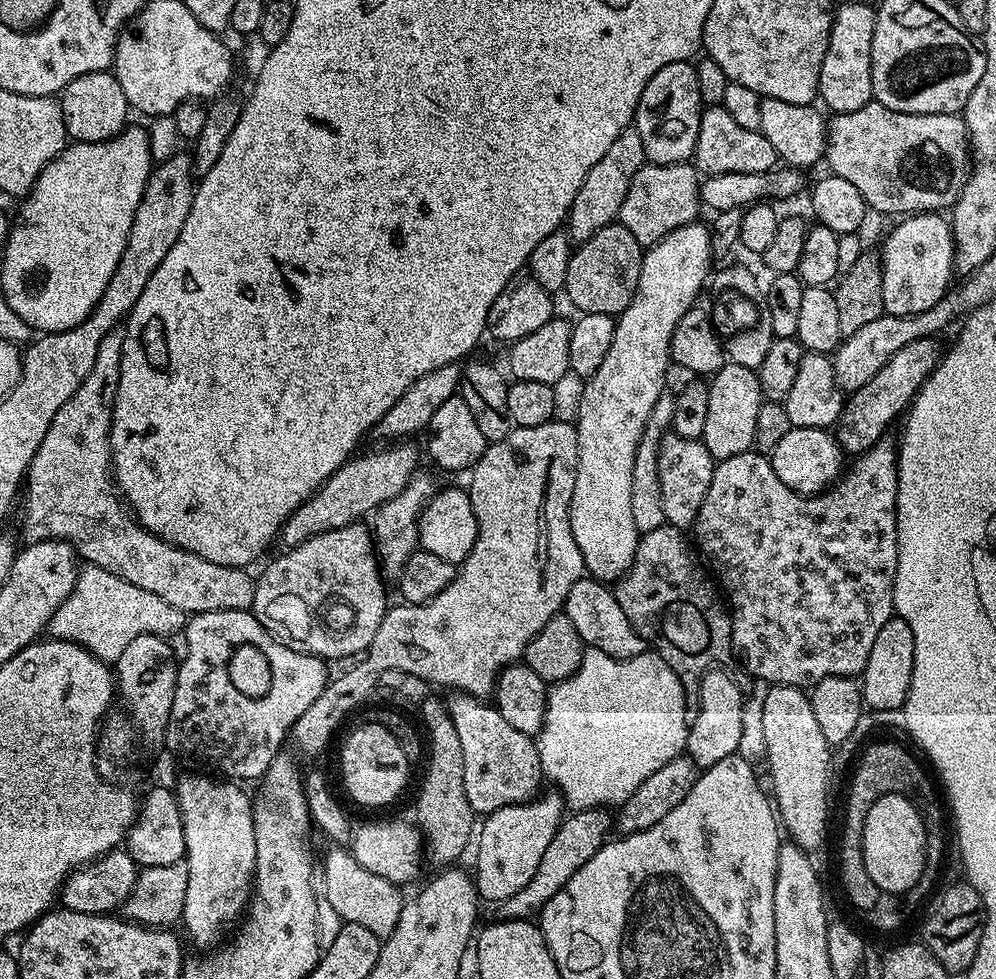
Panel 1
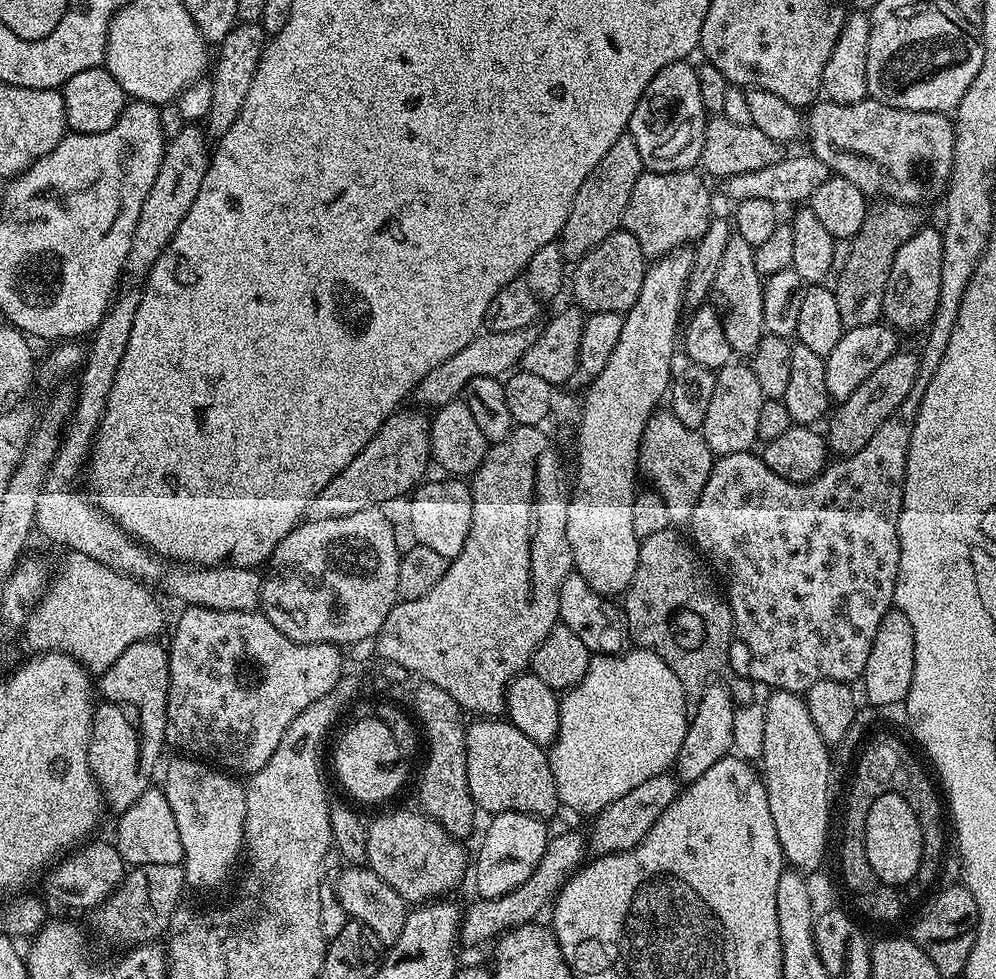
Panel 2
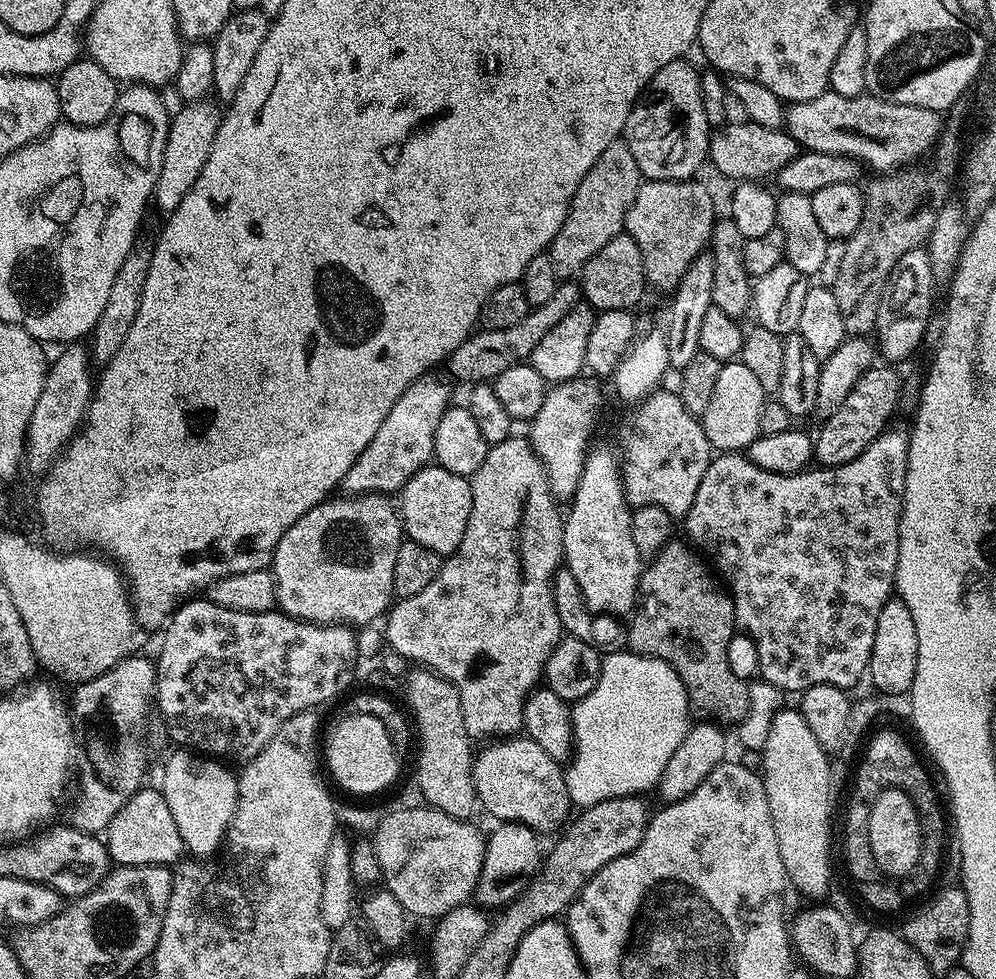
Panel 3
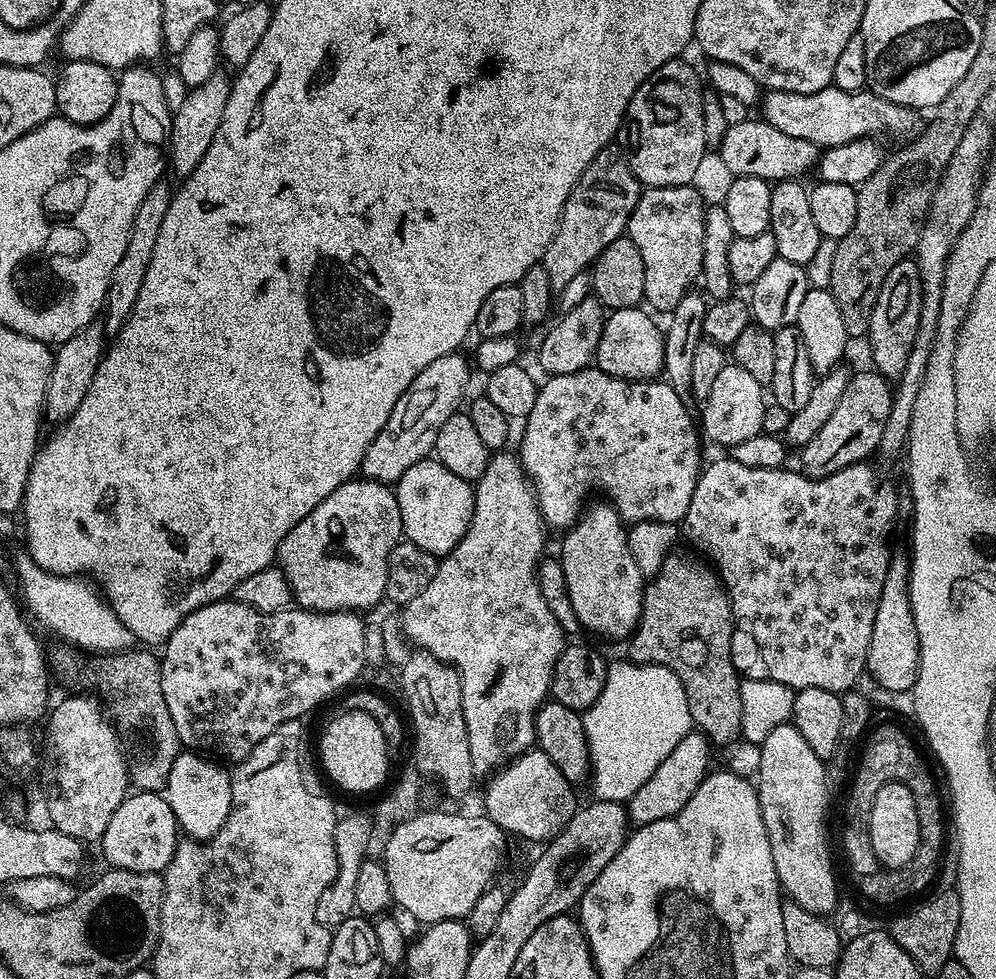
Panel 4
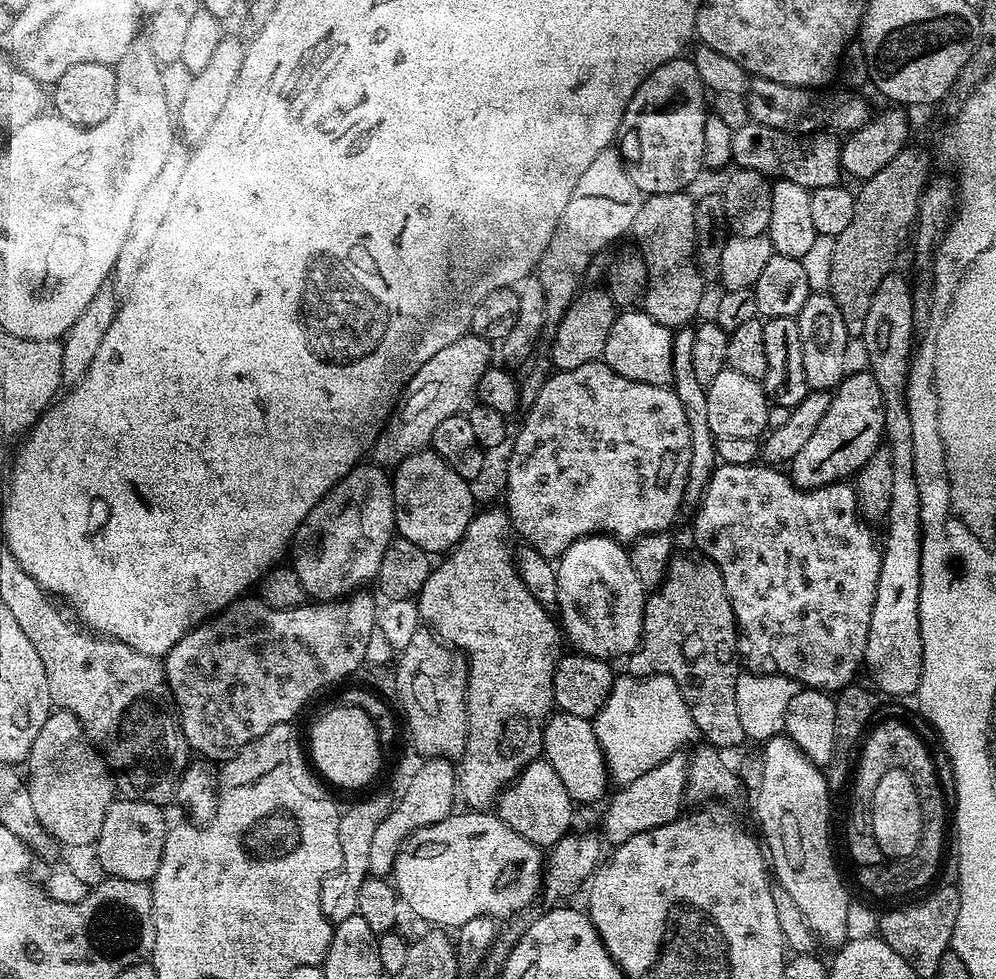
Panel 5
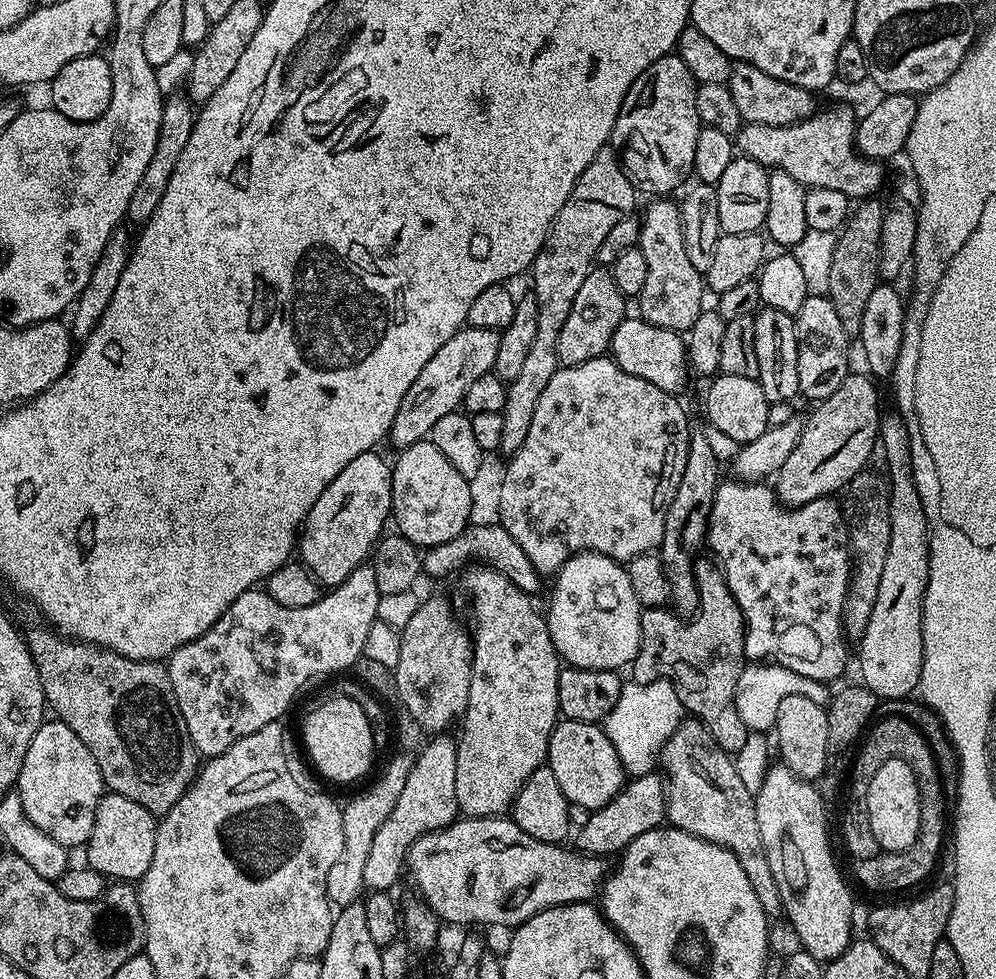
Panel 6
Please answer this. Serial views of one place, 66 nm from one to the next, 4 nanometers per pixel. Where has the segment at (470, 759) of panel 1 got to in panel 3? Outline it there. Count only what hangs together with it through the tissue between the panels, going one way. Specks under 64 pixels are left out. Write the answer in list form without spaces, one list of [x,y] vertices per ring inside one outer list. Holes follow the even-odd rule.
[[[517,734],[511,738],[500,738],[495,742],[488,742],[483,745],[484,748],[475,753],[472,762],[472,777],[474,778],[474,786],[476,787],[476,799],[481,809],[485,808],[490,815],[493,816],[493,821],[503,822],[505,824],[521,824],[527,828],[532,829],[537,834],[543,834],[543,832],[556,832],[559,833],[561,829],[569,823],[570,815],[568,811],[573,811],[574,805],[570,794],[566,790],[566,778],[564,777],[564,768],[562,767],[561,761],[550,758],[550,754],[546,754],[546,750],[542,750],[542,746],[538,746],[538,742],[528,739],[527,735]]]

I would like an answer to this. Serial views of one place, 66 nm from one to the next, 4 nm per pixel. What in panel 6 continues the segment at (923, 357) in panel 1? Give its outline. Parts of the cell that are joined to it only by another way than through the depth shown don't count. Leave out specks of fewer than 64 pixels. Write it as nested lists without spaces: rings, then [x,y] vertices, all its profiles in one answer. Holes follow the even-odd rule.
[[[853,371],[848,375],[842,382],[842,386],[838,386],[838,390],[830,394],[830,398],[819,401],[813,407],[816,409],[804,420],[802,438],[798,438],[798,446],[794,446],[790,458],[786,458],[782,470],[774,477],[774,491],[781,504],[795,506],[814,502],[823,496],[832,496],[839,488],[847,489],[852,479],[869,467],[868,459],[871,458],[872,451],[877,451],[878,448],[882,409],[880,409],[880,396],[872,385],[873,377],[861,372]]]

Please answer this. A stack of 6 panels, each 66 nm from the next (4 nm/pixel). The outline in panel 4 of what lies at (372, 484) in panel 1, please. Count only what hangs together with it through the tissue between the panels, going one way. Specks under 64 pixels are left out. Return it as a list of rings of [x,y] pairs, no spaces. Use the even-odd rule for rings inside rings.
[[[455,351],[449,356],[437,358],[426,366],[426,370],[422,370],[422,374],[418,374],[418,378],[414,378],[414,382],[410,382],[408,391],[398,398],[386,426],[382,426],[378,438],[374,438],[364,451],[364,460],[360,463],[363,479],[395,485],[402,474],[414,466],[414,462],[427,460],[433,455],[442,422],[458,411],[460,399],[468,388],[470,360],[460,355],[459,351]]]

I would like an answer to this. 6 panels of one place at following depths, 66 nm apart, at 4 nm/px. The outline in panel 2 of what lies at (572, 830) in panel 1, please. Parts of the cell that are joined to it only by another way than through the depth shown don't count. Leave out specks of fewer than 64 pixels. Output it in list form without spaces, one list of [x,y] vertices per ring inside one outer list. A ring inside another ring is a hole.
[[[583,831],[581,833],[560,832],[557,836],[555,833],[549,839],[534,874],[530,874],[530,878],[526,878],[526,882],[522,882],[522,886],[518,886],[514,891],[502,894],[498,898],[473,899],[473,904],[469,908],[463,909],[459,943],[464,945],[480,944],[483,940],[488,939],[491,941],[503,933],[512,931],[513,928],[521,928],[524,924],[533,923],[540,918],[543,912],[545,915],[569,878],[581,867],[582,861],[585,859],[584,852],[586,853],[586,836]]]

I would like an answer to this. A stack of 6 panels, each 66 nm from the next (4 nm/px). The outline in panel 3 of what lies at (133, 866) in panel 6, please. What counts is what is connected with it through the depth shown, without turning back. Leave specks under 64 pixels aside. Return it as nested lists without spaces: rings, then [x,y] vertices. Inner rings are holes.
[[[149,786],[141,787],[127,802],[114,814],[106,829],[106,843],[108,855],[117,865],[150,866],[163,864],[175,866],[181,863],[185,855],[182,834],[178,834],[178,825],[170,815],[170,806],[166,806],[163,791],[156,792]]]

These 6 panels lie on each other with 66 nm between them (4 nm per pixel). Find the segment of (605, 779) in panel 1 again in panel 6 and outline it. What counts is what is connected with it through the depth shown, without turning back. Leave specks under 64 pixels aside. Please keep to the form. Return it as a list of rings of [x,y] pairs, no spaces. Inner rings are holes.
[[[666,679],[655,680],[649,684],[637,684],[635,682],[625,683],[624,689],[620,692],[618,703],[614,705],[614,710],[602,721],[602,727],[610,742],[614,742],[614,750],[618,750],[618,758],[622,762],[625,773],[629,777],[635,778],[644,776],[647,772],[653,771],[661,759],[661,752],[664,744],[674,734],[685,719],[686,713],[682,702],[678,698],[676,688]]]

